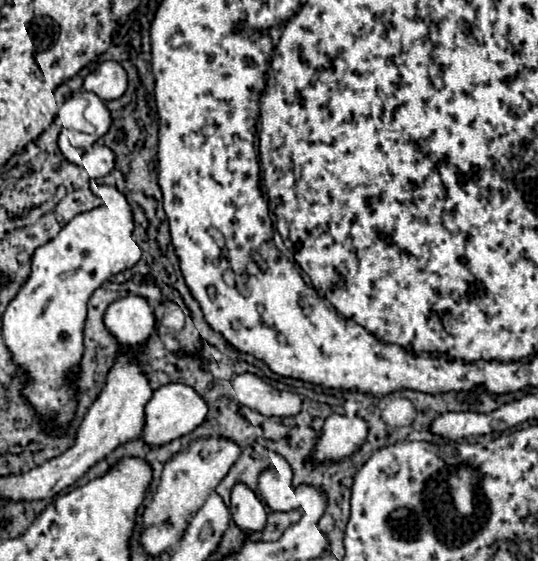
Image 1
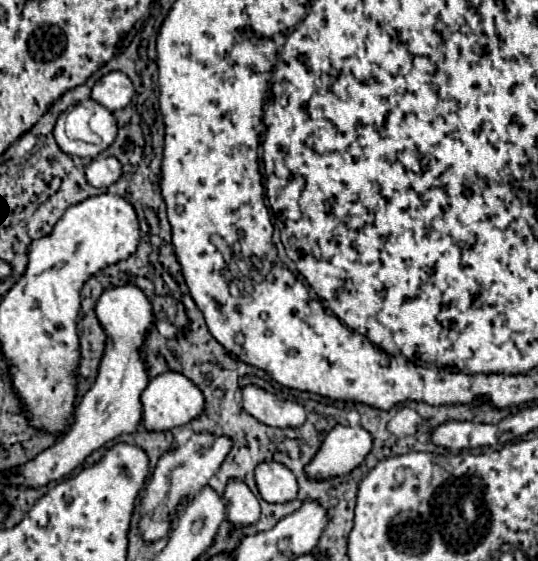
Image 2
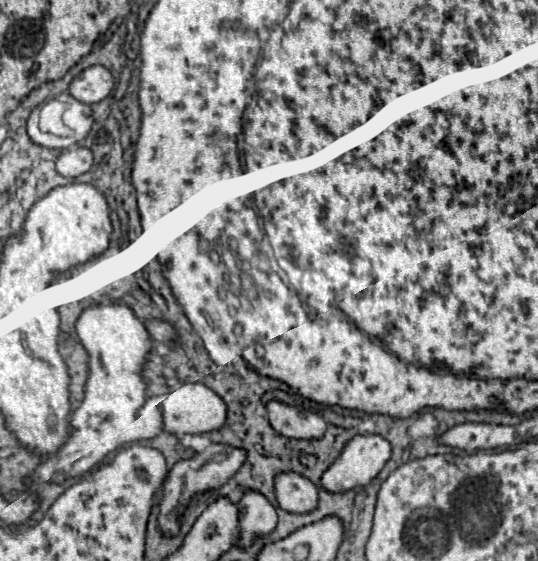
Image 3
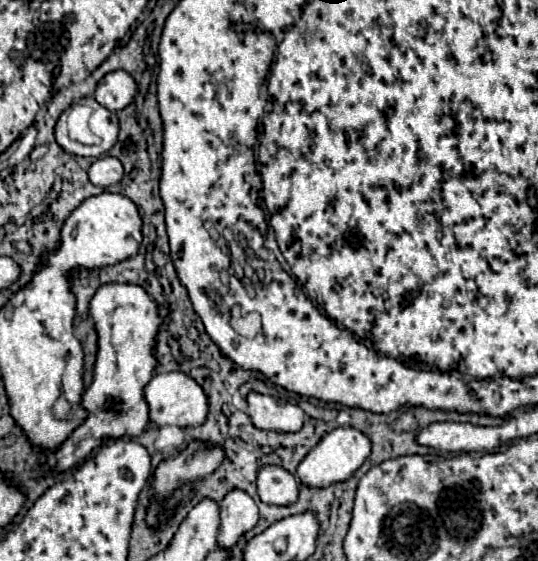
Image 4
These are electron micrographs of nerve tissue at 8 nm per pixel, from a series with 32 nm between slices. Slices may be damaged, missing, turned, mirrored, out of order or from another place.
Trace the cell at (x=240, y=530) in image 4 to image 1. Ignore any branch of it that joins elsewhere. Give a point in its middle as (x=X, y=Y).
(x=248, y=514)

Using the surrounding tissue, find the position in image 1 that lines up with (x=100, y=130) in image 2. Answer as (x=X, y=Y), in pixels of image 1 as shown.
(x=95, y=121)

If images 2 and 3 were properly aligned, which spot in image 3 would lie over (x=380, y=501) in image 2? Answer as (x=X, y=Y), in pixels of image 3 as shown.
(x=399, y=505)

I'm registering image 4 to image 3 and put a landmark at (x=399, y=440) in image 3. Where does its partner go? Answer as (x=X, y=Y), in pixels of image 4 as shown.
(x=379, y=434)

